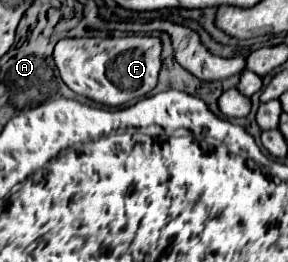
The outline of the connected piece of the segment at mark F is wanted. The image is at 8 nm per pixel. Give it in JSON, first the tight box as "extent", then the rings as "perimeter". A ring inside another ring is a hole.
{"extent":[54,36,162,106],"perimeter":[[[122,36],[122,38],[64,38],[56,44],[54,50],[56,66],[60,70],[62,80],[80,96],[92,98],[98,104],[106,106],[122,106],[134,100],[144,98],[158,84],[158,76],[162,70],[162,40],[158,36]]]}

